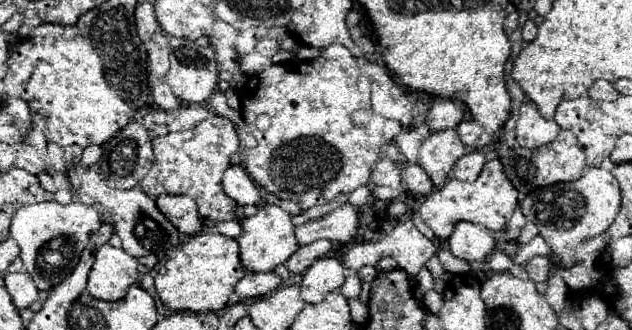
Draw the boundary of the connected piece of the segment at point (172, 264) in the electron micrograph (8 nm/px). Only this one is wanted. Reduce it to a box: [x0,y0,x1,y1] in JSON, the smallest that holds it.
[154,230,244,312]

